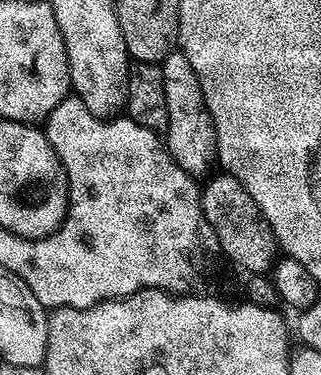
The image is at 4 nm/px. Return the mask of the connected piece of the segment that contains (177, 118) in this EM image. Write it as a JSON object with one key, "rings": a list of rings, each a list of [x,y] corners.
{"rings":[[[180,50],[167,54],[160,67],[164,74],[164,94],[168,98],[168,118],[170,119],[168,130],[164,133],[166,149],[169,150],[176,166],[180,166],[180,170],[195,178],[205,177],[211,171],[209,168],[215,167],[218,143],[212,114],[200,90],[200,78],[196,78],[196,70],[192,70],[192,62],[188,62],[188,58],[184,58]]]}

